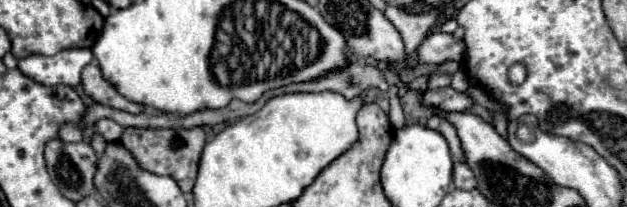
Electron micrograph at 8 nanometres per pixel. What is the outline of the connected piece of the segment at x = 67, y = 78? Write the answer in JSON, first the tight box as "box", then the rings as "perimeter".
{"box":[17,48,93,86],"perimeter":[[[89,48],[61,50],[55,56],[27,56],[19,60],[17,68],[45,86],[77,86],[81,82],[81,70],[93,60]]]}

